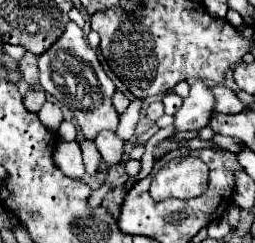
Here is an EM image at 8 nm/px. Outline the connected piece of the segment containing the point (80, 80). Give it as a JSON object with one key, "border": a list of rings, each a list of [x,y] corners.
{"border":[[[68,22],[62,38],[38,58],[38,70],[44,92],[54,96],[58,102],[70,106],[78,126],[82,128],[84,138],[94,140],[96,134],[100,134],[100,130],[116,132],[118,112],[112,106],[112,96],[116,92],[116,86],[104,72],[96,52],[88,46],[84,32],[74,22]]]}

